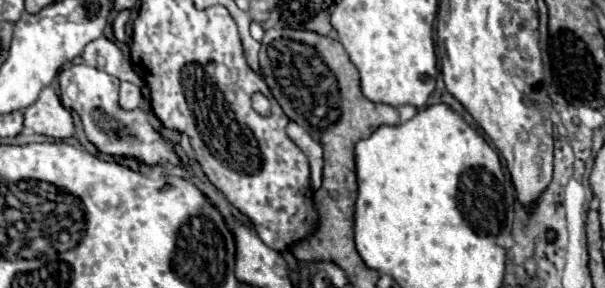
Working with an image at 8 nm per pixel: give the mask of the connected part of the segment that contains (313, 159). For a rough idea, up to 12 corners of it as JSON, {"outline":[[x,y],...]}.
{"outline":[[296,122],[286,132],[306,154],[312,188],[322,184],[322,146]]}

